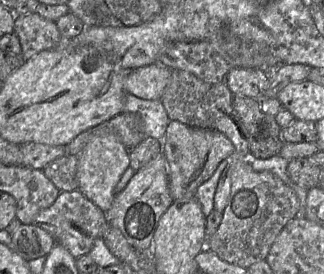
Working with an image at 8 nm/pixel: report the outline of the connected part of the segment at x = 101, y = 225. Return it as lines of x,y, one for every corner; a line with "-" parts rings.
79,190
60,192
55,202
41,210
33,224
47,231
59,244
66,248
74,258
88,255
97,238
102,238
108,230
106,214

